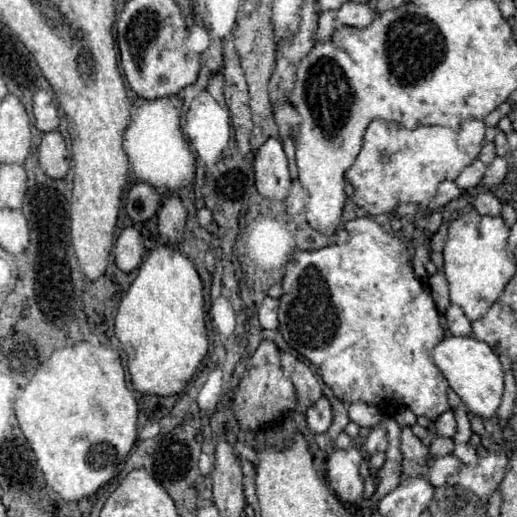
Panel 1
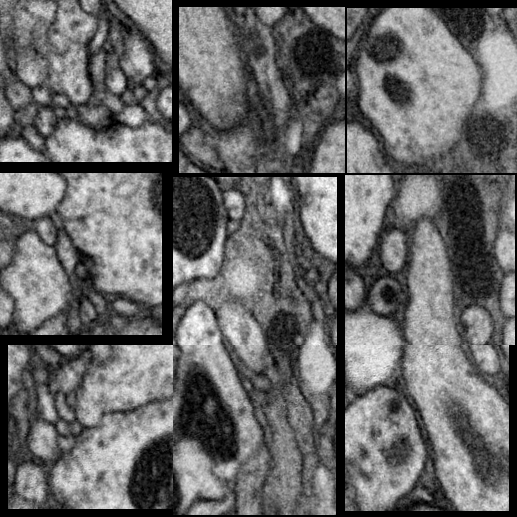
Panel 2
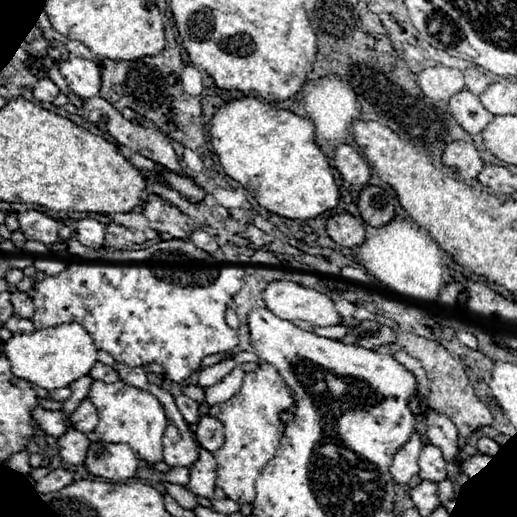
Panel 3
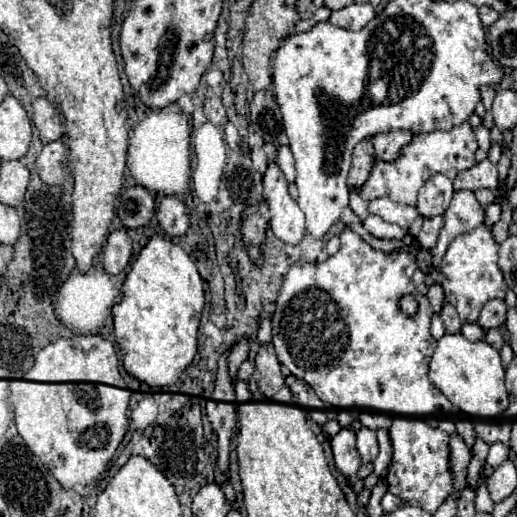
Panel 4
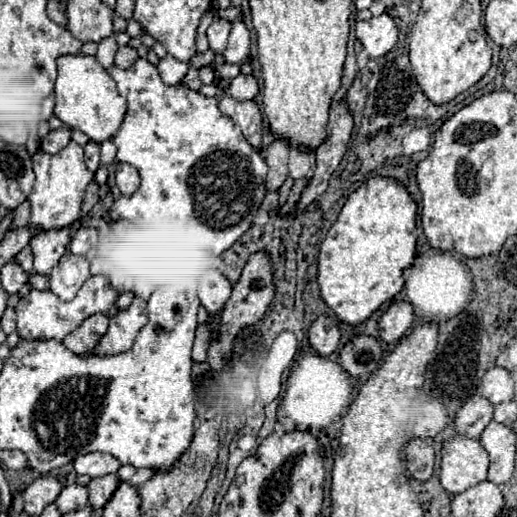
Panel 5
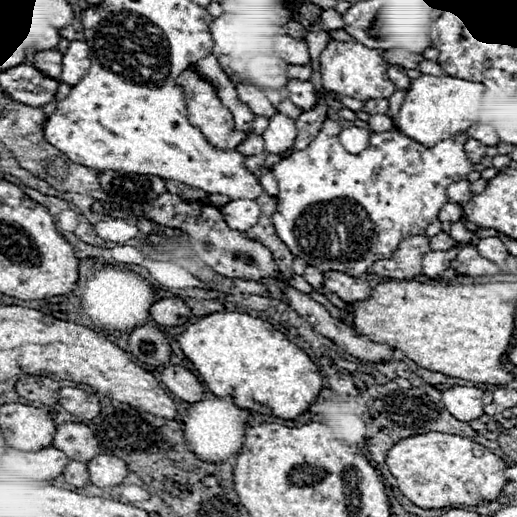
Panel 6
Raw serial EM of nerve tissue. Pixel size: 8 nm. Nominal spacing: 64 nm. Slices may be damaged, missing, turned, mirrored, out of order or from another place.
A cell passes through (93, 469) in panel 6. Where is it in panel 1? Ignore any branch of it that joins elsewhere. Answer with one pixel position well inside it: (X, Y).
(11, 230)

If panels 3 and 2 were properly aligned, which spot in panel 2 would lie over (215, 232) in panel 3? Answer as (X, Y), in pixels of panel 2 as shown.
(248, 204)

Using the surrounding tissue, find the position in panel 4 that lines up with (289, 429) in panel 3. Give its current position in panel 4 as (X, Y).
(388, 133)

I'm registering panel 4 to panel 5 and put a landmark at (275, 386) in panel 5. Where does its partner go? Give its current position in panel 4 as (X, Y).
(202, 145)

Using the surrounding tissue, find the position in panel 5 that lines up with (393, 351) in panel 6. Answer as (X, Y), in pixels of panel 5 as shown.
(333, 114)

